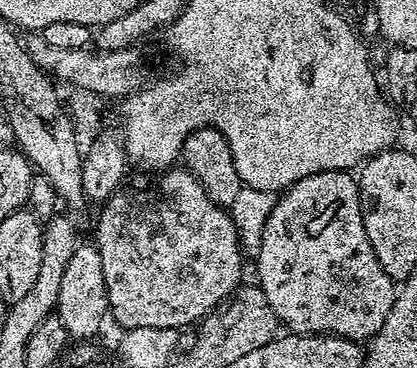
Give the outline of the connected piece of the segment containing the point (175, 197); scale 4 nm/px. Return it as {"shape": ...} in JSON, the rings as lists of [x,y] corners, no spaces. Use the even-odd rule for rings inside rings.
{"shape":[[[174,166],[160,177],[157,184],[157,192],[125,192],[118,190],[110,200],[104,201],[101,217],[97,220],[97,240],[95,246],[101,255],[103,262],[103,278],[109,291],[109,312],[122,324],[122,329],[143,328],[145,326],[155,326],[156,328],[176,328],[184,330],[185,327],[196,325],[205,319],[210,312],[220,309],[237,291],[242,283],[241,279],[241,260],[243,261],[243,251],[241,239],[237,234],[236,226],[230,213],[222,205],[211,202],[207,198],[207,190],[197,181],[189,169],[184,166]]]}

